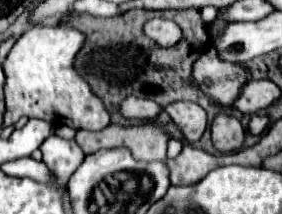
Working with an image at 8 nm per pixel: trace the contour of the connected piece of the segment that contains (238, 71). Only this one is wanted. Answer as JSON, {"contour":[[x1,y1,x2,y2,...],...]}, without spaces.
{"contour":[[214,49,202,53,192,69,192,81,218,105,232,105,242,85,246,83,246,69,228,61,218,61]]}

